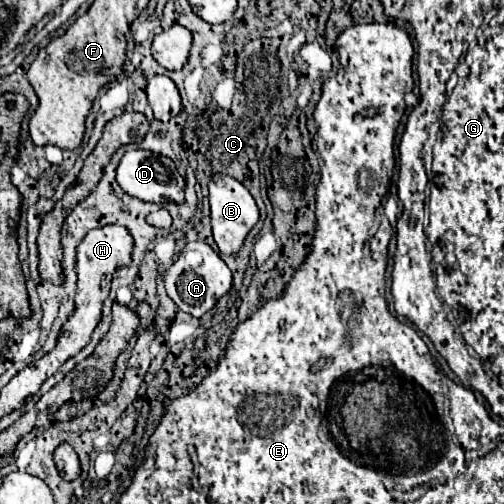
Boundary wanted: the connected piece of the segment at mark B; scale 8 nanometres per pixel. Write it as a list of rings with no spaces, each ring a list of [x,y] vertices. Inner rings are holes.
[[[213,174],[209,180],[209,202],[211,202],[211,226],[213,226],[213,238],[219,246],[219,252],[223,254],[237,254],[247,232],[257,224],[259,220],[259,208],[249,194],[249,190],[235,178],[227,174]]]

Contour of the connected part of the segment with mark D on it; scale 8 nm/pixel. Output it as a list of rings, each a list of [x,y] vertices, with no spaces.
[[[129,150],[123,154],[117,166],[117,182],[129,194],[145,202],[183,202],[185,180],[177,172],[175,164],[169,158],[157,156],[149,150]]]

